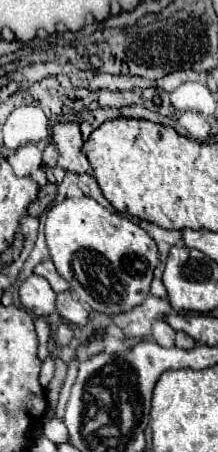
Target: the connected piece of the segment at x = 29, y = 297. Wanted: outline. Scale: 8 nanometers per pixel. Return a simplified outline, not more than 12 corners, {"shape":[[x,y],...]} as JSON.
{"shape":[[40,275],[24,279],[20,303],[38,317],[56,307],[56,293]]}

